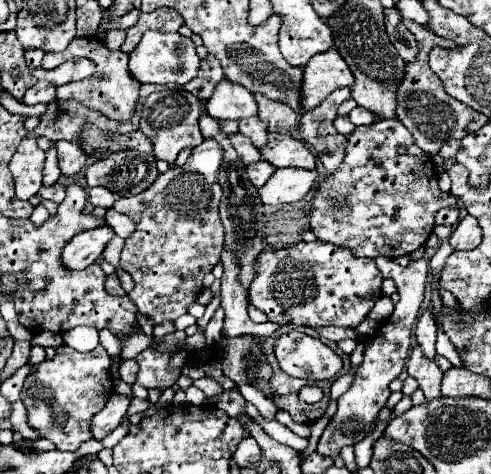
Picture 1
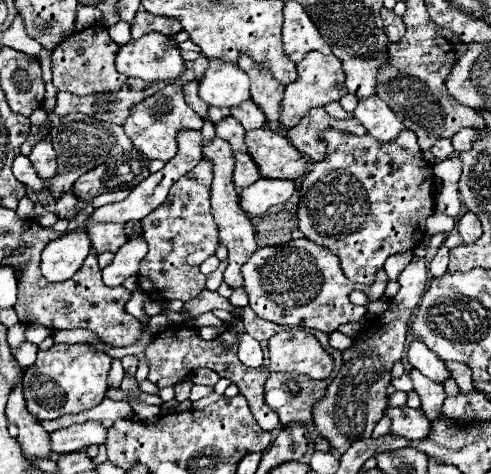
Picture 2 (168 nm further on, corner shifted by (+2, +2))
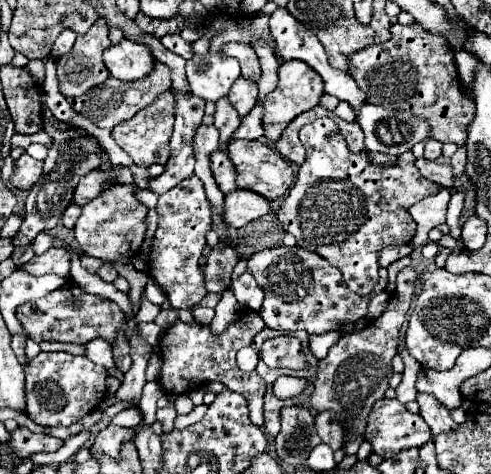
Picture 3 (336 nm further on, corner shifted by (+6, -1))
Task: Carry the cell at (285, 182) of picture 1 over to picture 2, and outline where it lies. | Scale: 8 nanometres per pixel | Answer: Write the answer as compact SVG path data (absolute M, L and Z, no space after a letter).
M261 178L255 184L241 190L239 206L249 216L261 216L271 206L287 202L291 198L293 190L295 190L295 184L291 180Z

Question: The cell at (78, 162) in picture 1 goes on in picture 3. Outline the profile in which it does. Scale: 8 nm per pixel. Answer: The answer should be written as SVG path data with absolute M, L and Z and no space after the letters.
M23 153L15 161L15 165L17 165L17 169L15 169L13 177L11 177L11 183L17 189L31 189L37 183L37 179L41 177L41 173L43 173L43 161L37 161L27 153Z

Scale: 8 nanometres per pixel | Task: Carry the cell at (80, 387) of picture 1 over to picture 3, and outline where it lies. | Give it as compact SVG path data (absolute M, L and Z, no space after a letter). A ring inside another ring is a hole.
M39 353L25 365L25 389L27 389L27 415L39 425L67 427L79 421L89 411L97 409L101 395L105 399L107 369L91 363L87 357L71 353ZM57 391L57 393L55 393ZM103 391L103 393L99 393Z

